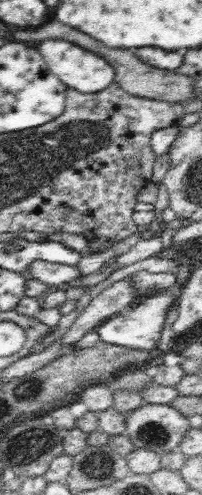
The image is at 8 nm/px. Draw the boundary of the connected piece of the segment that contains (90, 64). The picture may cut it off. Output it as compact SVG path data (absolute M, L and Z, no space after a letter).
M53 39L41 42L41 44L35 44L35 48L44 58L48 69L69 90L78 91L82 94L99 93L114 83L115 72L113 72L113 68L103 58L99 58L99 56L79 48L79 46L73 46L73 44L63 42L63 40Z

